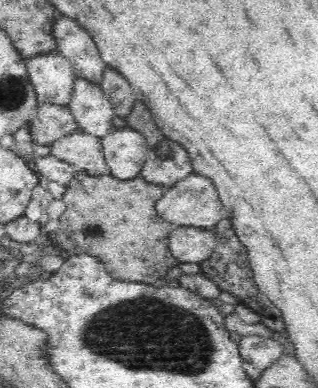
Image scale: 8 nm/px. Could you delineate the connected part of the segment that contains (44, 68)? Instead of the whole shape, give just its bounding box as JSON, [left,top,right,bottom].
[25,51,77,106]

